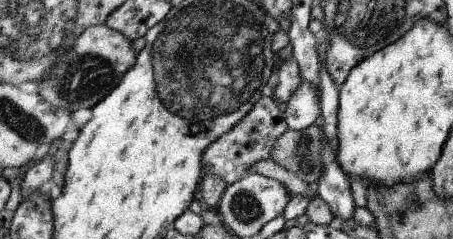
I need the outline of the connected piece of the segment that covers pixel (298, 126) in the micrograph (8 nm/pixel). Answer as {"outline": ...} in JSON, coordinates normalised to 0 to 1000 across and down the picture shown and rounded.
{"outline":[[[667,339],[660,372],[638,410],[627,469],[638,544],[673,544],[709,502],[702,381],[682,343]]]}

